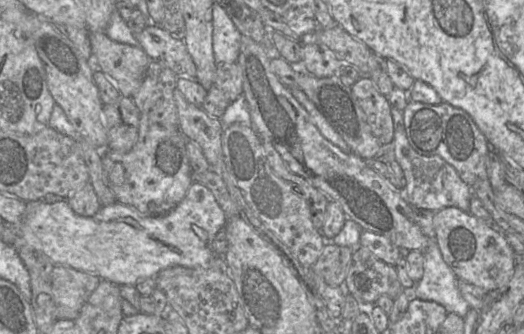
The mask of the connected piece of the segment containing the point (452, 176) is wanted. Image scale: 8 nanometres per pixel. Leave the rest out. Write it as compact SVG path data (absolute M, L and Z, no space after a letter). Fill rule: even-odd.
M393 109L395 115L393 149L395 161L400 164L405 175L405 186L402 195L409 205L421 209L438 211L446 207L456 207L469 211L473 195L471 188L459 177L457 171L436 155L422 155L410 145L403 123L403 110Z

